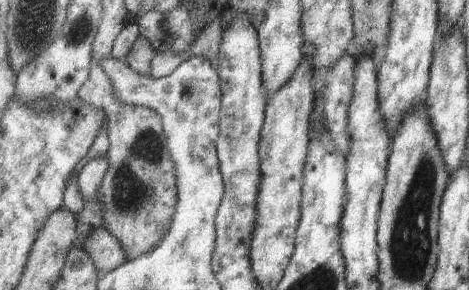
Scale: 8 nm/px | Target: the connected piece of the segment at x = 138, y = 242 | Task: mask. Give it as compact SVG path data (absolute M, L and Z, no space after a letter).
M93 64L90 78L81 88L78 97L83 101L101 108L107 115L107 134L109 148L107 157L110 163L104 182L100 189L100 201L105 205L103 210L104 225L112 233L126 251L128 260L134 260L153 251L166 232L172 227L172 221L179 203L178 175L176 163L168 148L168 139L164 132L164 123L161 115L154 109L145 106L123 105L114 97L112 81L105 70Z

